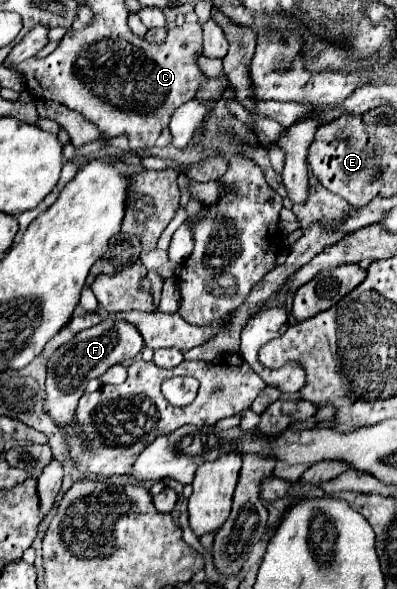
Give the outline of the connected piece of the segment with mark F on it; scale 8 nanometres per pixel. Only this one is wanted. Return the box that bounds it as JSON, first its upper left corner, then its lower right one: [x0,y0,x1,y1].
[46,320,144,426]

